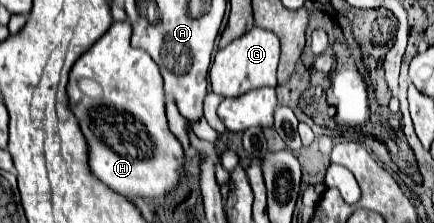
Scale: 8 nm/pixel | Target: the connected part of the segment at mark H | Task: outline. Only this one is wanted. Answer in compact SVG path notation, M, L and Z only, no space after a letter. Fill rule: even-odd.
M116 21L108 33L76 61L68 81L68 97L90 145L92 173L120 195L162 199L172 195L186 177L186 155L168 127L160 69L146 51L130 47L130 37L130 23ZM114 65L122 71L120 79ZM80 79L96 81L102 89L102 99L84 95L78 87Z

